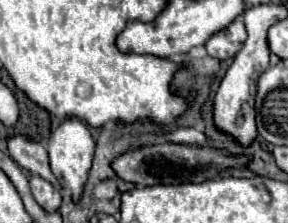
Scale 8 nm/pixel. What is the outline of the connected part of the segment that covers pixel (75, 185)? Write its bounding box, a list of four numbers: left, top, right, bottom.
[48,117,94,201]

